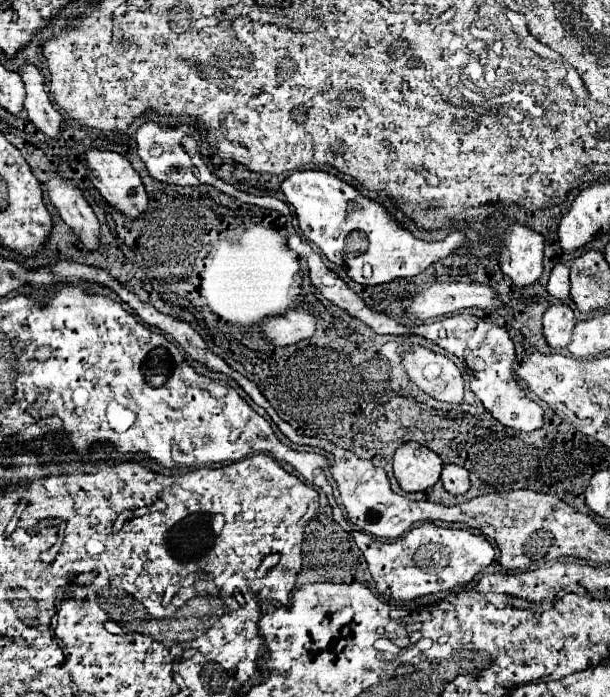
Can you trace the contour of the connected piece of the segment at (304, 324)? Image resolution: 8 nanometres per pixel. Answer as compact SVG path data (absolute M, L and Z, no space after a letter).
M289 310L283 316L269 318L263 326L261 332L273 340L277 346L287 346L295 344L303 338L311 338L315 332L315 318L307 310Z

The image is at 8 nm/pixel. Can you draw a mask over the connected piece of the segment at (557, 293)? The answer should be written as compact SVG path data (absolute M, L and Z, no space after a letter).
M557 262L549 274L549 284L547 292L561 302L569 298L569 268L563 262Z

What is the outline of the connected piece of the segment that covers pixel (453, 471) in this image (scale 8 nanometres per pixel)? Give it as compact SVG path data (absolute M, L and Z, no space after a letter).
M445 464L441 472L443 488L451 494L465 494L469 490L469 472L457 464Z

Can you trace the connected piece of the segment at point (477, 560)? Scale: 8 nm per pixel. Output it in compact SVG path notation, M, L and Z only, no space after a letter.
M423 522L393 542L381 542L369 534L357 532L357 546L369 564L377 592L385 594L389 590L395 600L413 600L467 584L475 578L475 574L483 572L495 556L487 538L463 528L435 526L433 522Z

